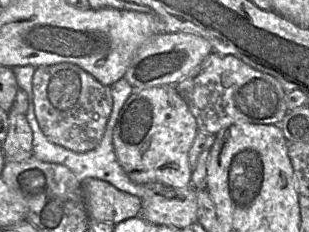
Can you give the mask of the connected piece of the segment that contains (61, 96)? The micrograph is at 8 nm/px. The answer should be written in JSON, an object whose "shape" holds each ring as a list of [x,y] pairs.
{"shape":[[[71,63],[36,68],[33,76],[33,103],[38,124],[48,140],[77,153],[91,151],[99,145],[113,109],[111,87],[101,84],[90,73]]]}

